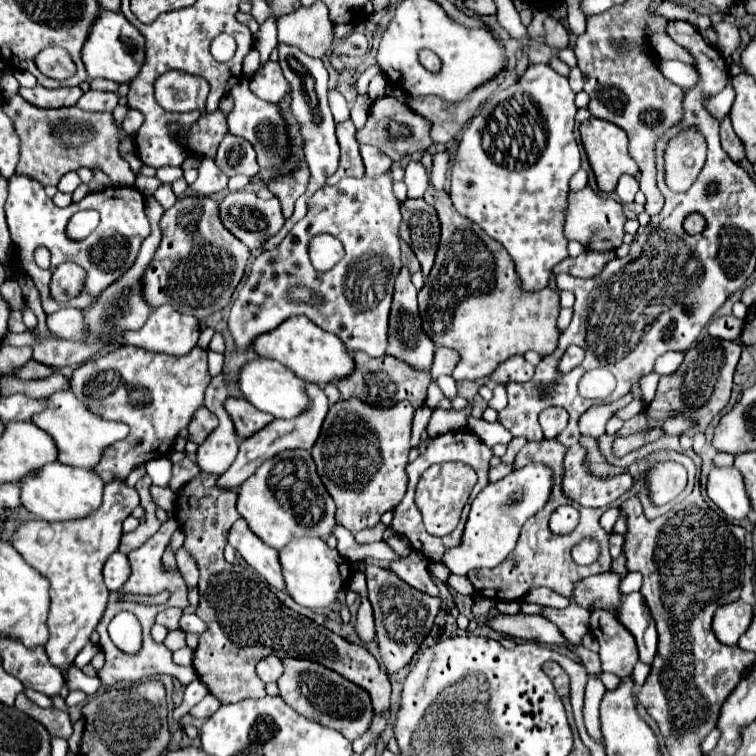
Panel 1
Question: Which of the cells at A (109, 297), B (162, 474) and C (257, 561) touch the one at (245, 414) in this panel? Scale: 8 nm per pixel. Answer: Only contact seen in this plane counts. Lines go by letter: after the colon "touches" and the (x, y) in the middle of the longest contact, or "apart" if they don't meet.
A: apart
B: apart
C: apart

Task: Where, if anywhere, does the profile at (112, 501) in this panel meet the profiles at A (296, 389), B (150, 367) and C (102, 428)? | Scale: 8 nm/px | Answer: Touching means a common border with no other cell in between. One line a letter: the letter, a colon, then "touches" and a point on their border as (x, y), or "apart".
A: apart
B: touches (115, 479)
C: apart

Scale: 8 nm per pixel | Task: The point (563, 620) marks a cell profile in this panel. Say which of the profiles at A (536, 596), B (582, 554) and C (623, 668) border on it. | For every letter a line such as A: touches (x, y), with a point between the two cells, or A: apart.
A: touches (556, 607)
B: apart
C: touches (589, 621)

